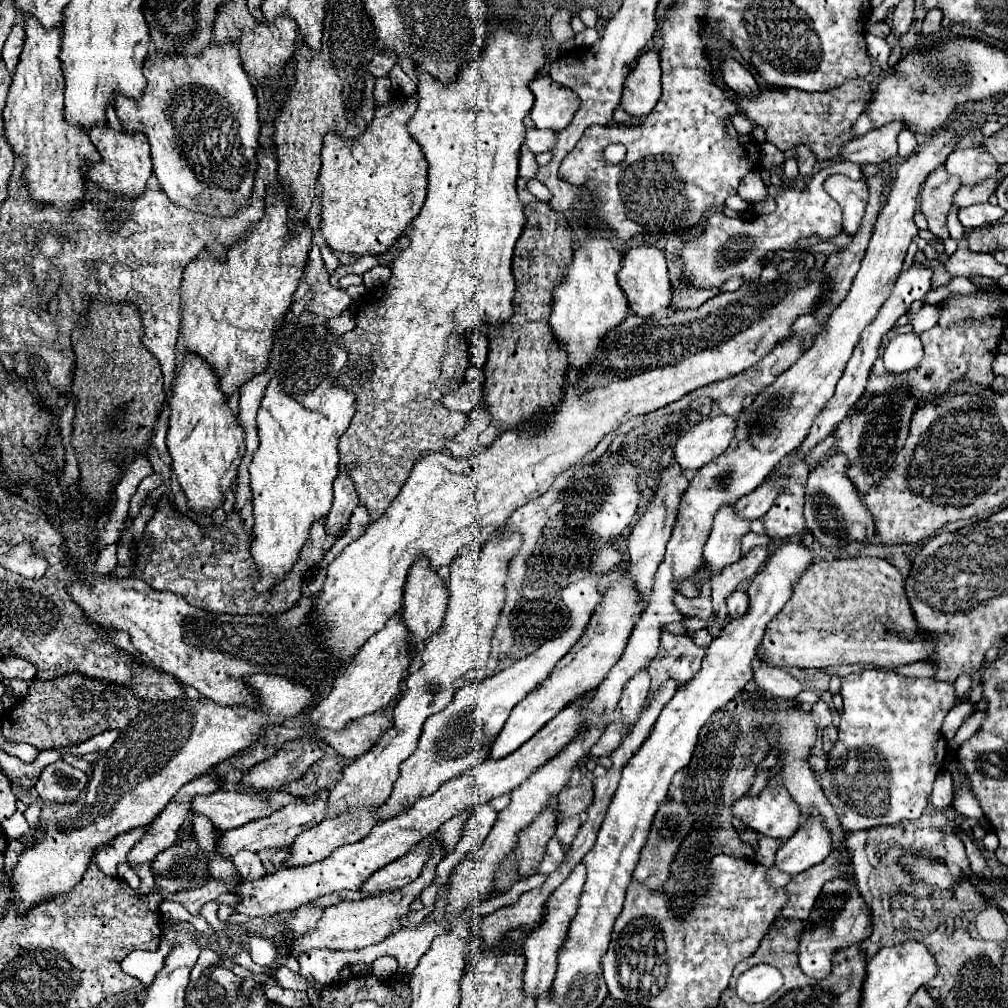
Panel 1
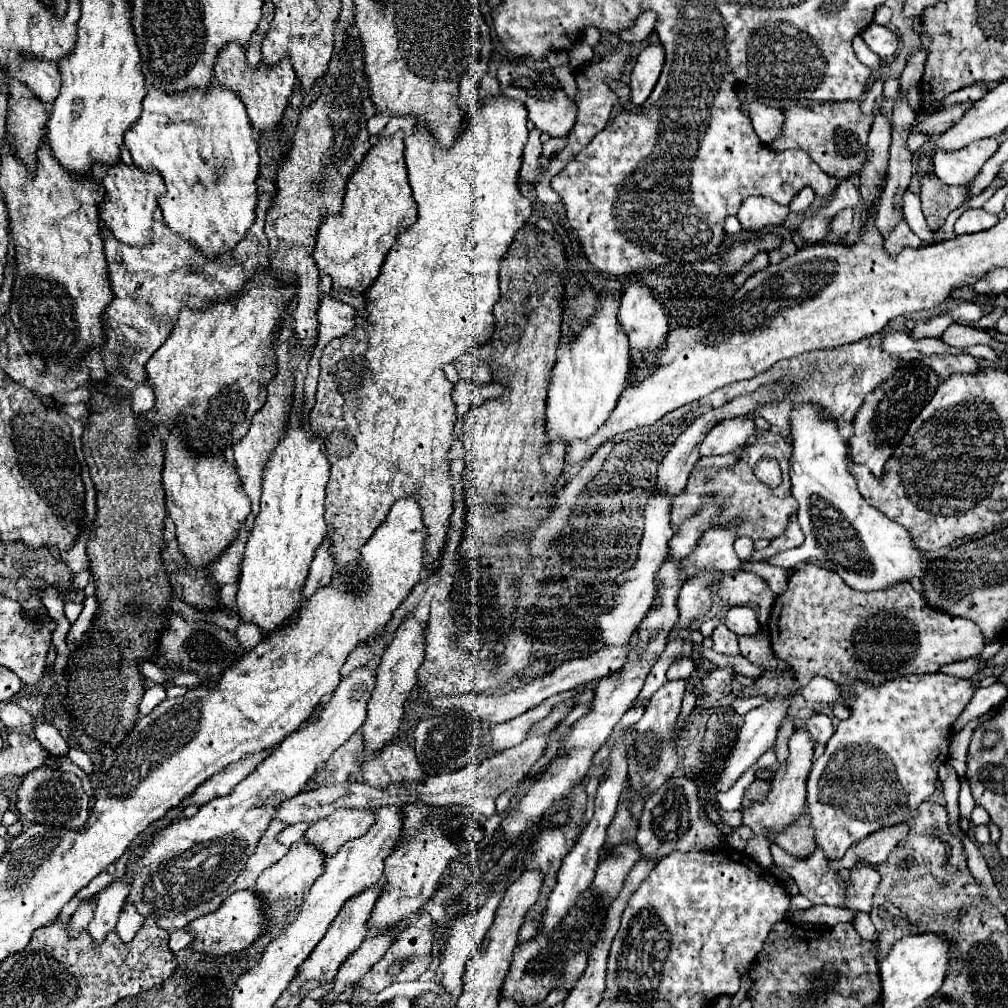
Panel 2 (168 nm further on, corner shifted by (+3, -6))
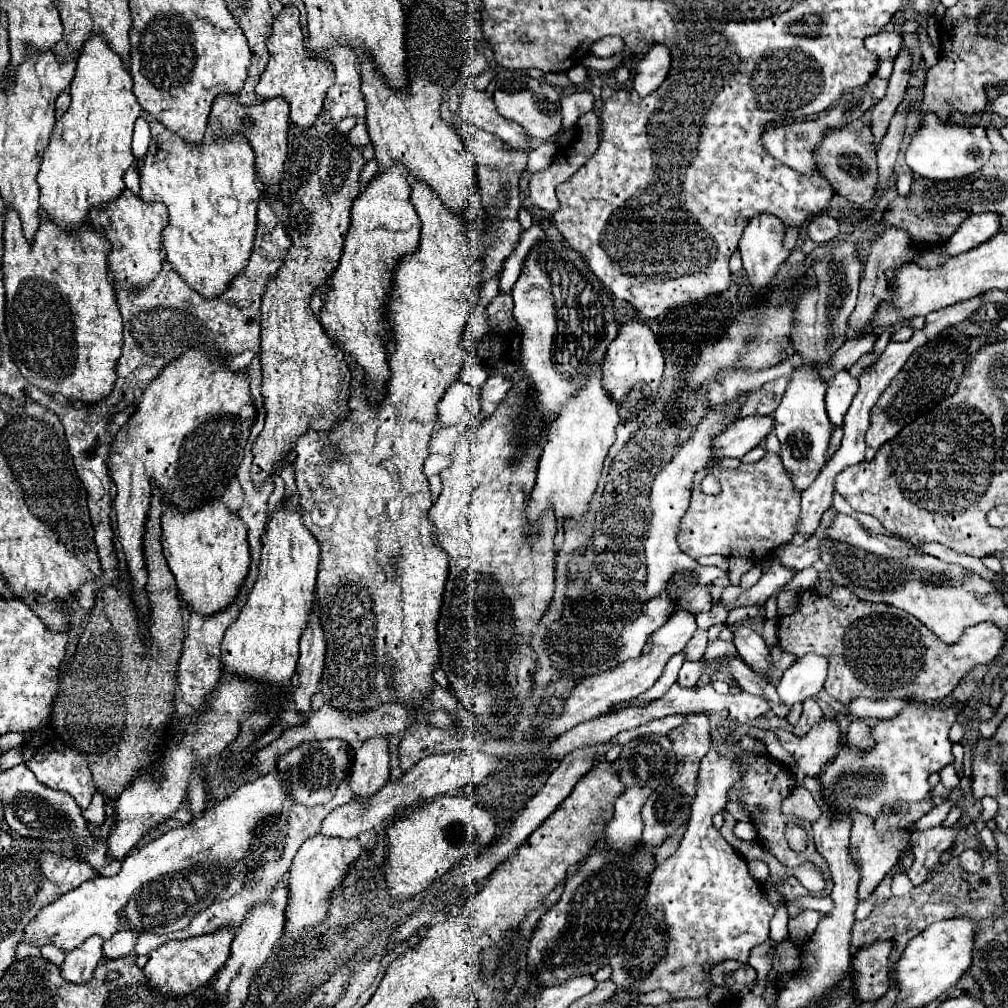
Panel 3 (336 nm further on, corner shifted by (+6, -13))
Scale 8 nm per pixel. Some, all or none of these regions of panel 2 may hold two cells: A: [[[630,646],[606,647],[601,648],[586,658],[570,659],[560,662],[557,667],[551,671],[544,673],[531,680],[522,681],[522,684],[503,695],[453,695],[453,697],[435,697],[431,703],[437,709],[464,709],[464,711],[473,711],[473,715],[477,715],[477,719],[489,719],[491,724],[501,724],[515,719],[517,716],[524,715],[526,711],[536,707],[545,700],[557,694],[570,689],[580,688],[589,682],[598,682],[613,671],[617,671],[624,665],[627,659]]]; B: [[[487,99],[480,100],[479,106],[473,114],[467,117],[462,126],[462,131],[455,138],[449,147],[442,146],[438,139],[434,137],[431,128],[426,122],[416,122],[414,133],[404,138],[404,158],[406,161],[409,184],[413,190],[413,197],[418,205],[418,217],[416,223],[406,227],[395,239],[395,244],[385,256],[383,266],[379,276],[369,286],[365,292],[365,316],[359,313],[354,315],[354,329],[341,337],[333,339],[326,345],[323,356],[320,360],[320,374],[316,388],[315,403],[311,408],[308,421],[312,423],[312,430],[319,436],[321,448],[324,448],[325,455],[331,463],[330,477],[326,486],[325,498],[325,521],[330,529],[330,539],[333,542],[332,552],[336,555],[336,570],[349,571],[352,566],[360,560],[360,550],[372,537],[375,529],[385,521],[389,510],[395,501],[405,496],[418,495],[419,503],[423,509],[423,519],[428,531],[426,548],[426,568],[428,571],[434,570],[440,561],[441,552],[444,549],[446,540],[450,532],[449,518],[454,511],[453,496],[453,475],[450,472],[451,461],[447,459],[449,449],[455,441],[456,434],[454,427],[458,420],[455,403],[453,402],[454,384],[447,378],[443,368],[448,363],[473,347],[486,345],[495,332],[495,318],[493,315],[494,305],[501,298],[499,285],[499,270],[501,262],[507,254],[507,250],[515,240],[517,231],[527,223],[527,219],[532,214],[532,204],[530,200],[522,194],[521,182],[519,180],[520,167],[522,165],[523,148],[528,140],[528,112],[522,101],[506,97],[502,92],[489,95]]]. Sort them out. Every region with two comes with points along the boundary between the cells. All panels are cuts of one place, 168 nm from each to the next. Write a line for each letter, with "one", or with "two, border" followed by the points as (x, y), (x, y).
A: one
B: one

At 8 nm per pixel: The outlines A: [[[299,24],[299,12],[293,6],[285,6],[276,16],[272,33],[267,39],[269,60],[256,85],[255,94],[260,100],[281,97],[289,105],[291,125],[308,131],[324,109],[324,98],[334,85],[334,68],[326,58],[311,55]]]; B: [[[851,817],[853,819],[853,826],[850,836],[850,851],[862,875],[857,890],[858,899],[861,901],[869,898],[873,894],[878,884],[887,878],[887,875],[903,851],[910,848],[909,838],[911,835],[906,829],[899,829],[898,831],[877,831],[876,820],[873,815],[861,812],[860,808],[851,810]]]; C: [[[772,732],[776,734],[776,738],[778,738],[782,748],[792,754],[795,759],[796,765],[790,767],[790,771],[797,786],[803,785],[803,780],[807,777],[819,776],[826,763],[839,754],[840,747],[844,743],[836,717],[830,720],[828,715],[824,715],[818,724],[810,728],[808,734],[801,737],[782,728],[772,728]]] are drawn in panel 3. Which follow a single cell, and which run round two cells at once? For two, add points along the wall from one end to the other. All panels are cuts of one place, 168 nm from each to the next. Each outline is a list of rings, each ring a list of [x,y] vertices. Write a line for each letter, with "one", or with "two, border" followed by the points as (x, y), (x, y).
A: one
B: one
C: one

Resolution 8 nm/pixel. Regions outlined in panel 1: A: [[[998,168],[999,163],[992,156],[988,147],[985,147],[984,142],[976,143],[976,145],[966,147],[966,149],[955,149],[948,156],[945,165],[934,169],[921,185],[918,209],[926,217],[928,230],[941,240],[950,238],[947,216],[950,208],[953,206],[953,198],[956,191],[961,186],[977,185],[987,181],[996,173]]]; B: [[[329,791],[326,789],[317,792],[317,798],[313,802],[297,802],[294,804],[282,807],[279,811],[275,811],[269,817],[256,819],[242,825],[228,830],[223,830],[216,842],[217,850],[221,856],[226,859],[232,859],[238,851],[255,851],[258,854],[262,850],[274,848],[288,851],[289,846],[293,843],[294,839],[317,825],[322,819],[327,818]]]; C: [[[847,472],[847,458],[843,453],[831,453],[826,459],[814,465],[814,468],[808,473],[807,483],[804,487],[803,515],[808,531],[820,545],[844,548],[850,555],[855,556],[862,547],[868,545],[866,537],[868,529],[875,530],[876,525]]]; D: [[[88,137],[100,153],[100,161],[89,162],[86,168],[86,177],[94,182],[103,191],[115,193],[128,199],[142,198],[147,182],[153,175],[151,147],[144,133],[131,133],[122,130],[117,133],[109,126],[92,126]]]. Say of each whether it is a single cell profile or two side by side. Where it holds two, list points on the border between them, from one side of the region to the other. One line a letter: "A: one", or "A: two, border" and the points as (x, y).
A: two, border (943, 166), (950, 174), (955, 175), (960, 180), (961, 185)
B: one
C: one
D: one

